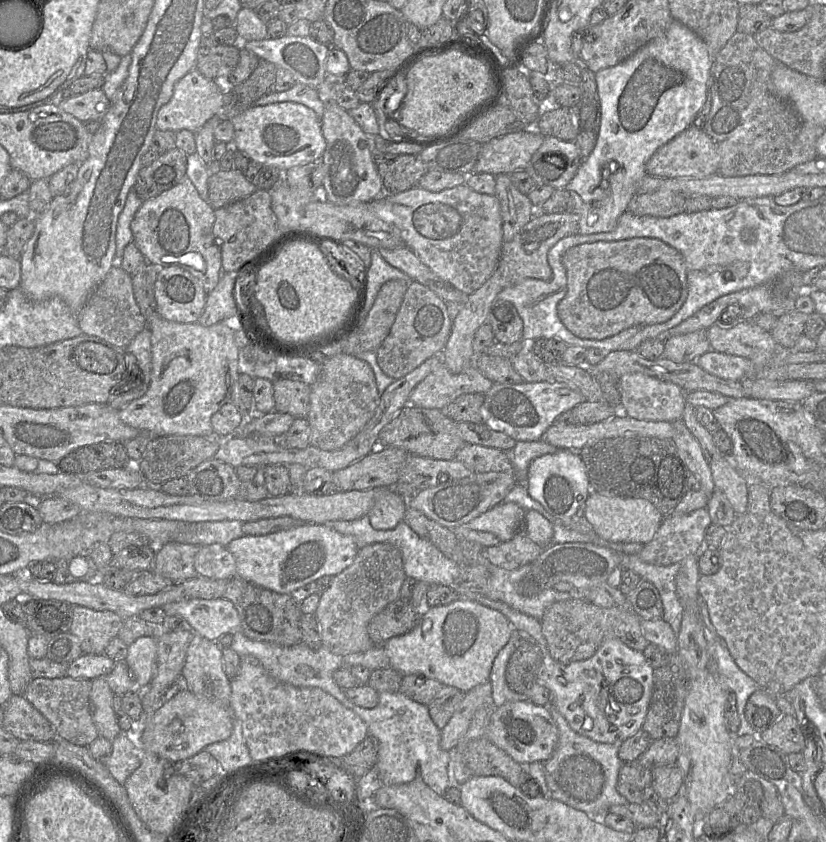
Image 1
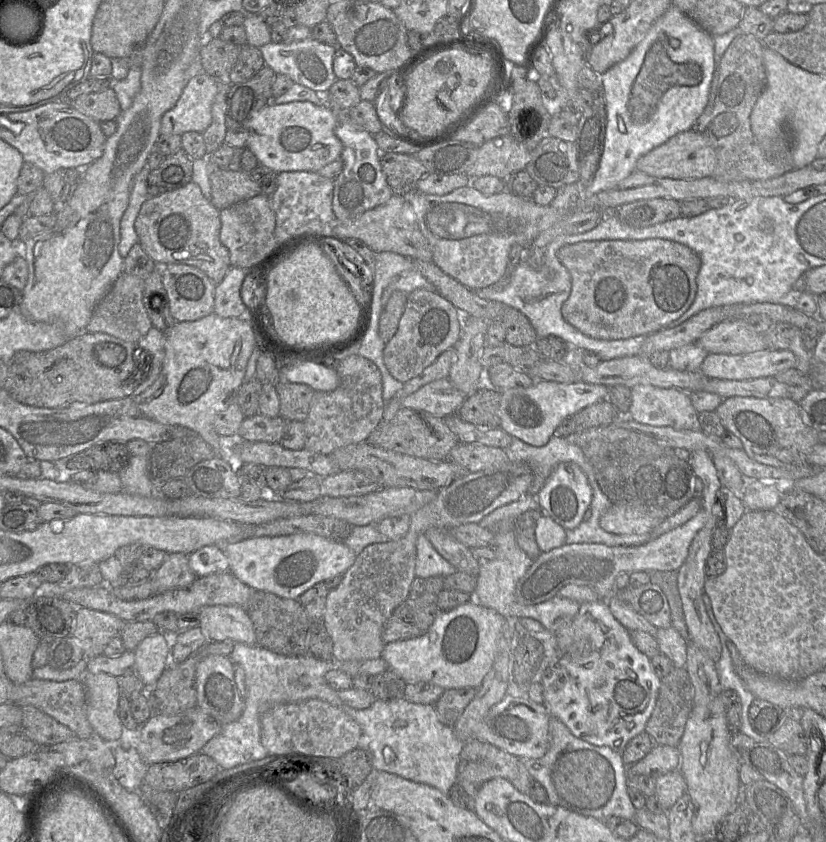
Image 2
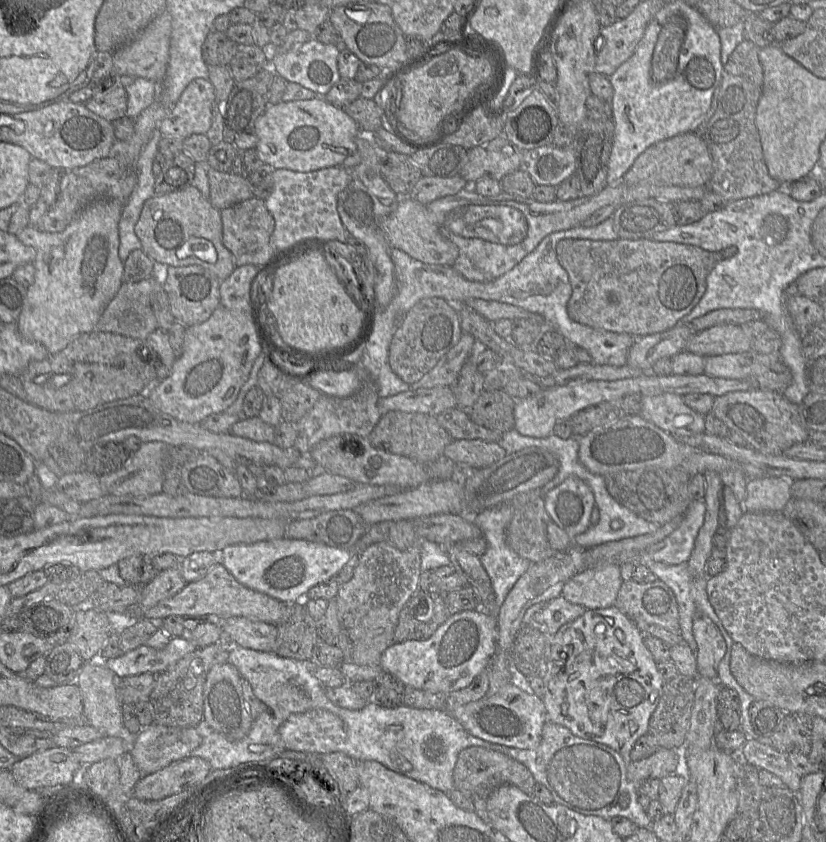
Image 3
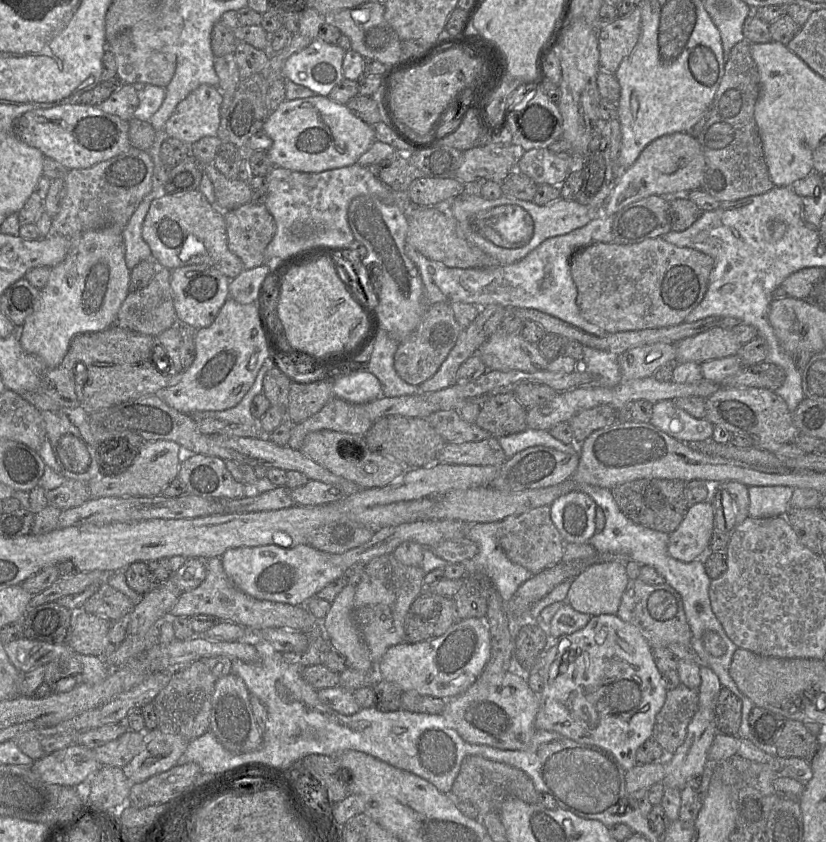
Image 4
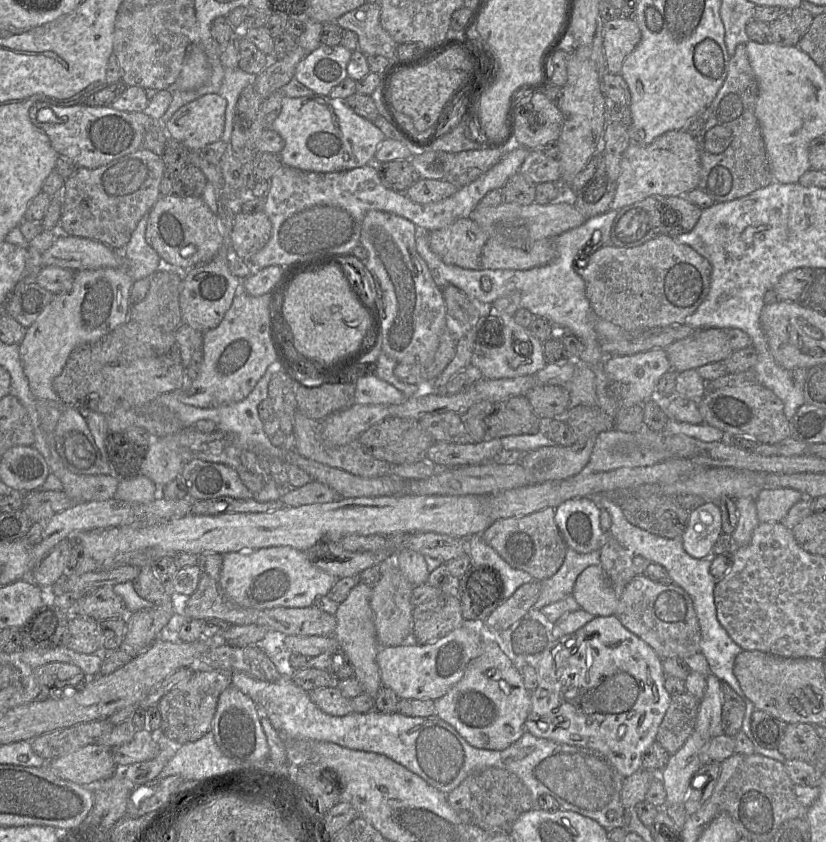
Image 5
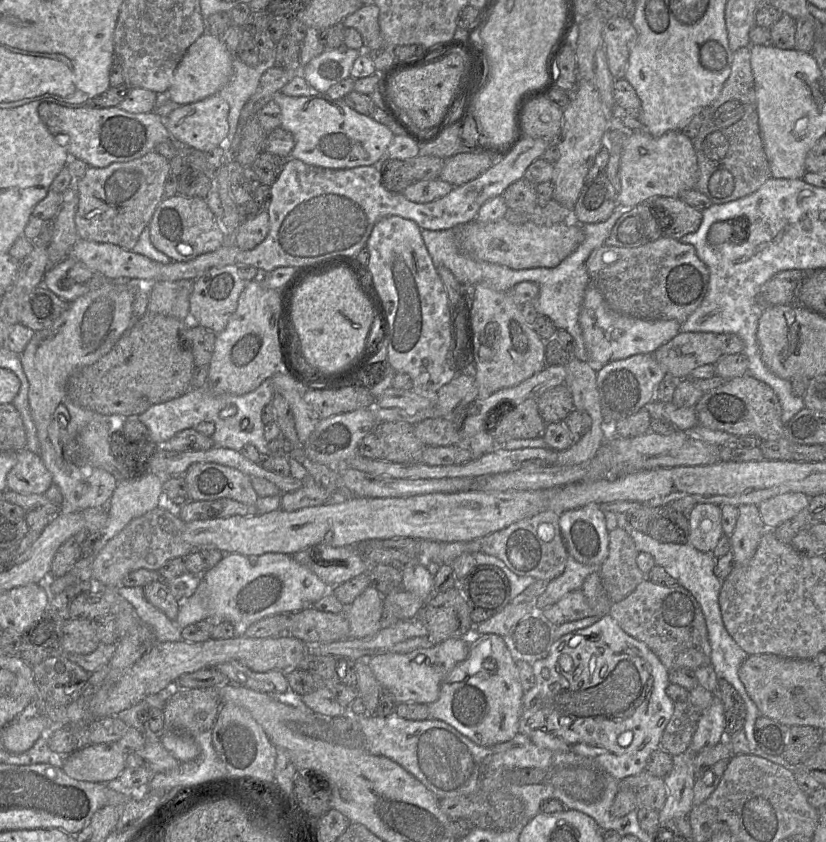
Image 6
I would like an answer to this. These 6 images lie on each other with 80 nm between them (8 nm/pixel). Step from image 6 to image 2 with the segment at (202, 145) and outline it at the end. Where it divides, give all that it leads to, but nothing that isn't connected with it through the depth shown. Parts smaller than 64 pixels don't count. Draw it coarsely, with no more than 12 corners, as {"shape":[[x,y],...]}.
{"shape":[[189,79],[163,114],[160,134],[203,133],[219,81]]}

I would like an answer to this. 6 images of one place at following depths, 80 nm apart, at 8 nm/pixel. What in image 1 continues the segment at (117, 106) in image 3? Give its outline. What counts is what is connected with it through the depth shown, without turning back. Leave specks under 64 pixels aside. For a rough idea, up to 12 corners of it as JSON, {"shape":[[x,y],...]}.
{"shape":[[103,90],[62,99],[59,107],[83,123],[101,121],[110,107]]}

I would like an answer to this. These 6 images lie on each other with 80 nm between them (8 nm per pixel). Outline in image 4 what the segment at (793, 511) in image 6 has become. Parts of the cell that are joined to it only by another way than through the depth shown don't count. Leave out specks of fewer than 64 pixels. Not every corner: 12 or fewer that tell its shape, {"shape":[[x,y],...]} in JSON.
{"shape":[[750,486],[749,517],[785,516],[794,488]]}

